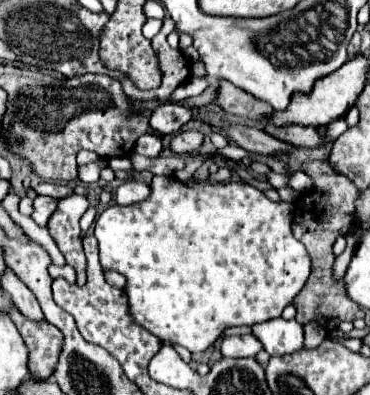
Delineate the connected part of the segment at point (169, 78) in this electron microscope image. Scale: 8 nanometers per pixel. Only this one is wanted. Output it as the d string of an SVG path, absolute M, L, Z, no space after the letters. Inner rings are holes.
M165 18L161 32L151 40L153 42L153 50L155 50L157 60L159 60L159 70L163 74L163 80L161 80L159 88L153 88L153 90L137 90L137 86L133 86L133 82L127 82L127 78L121 76L121 86L123 86L123 90L125 90L127 96L137 98L137 100L149 100L149 98L169 100L171 92L183 80L187 80L187 74L189 74L189 66L191 64L183 56L181 50L169 48L169 44L167 44L169 30L175 30L175 26L173 26L173 20L171 18Z

